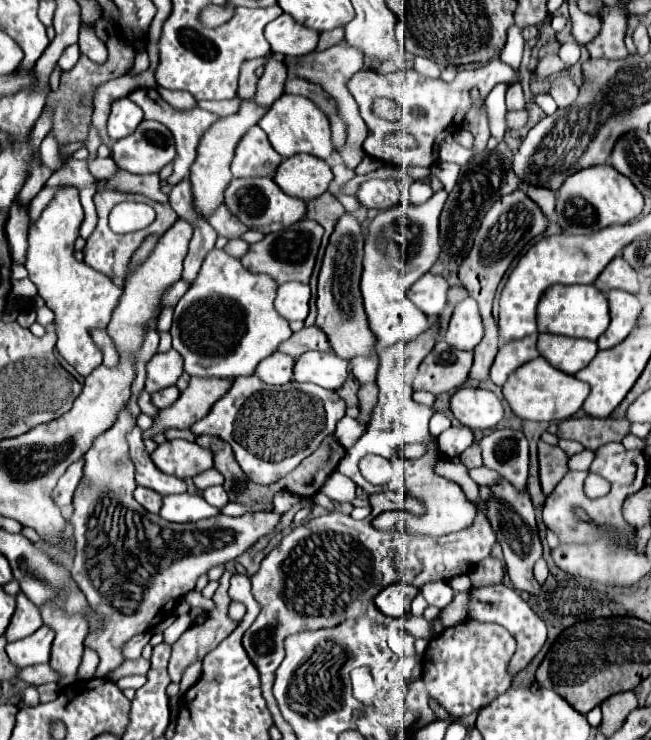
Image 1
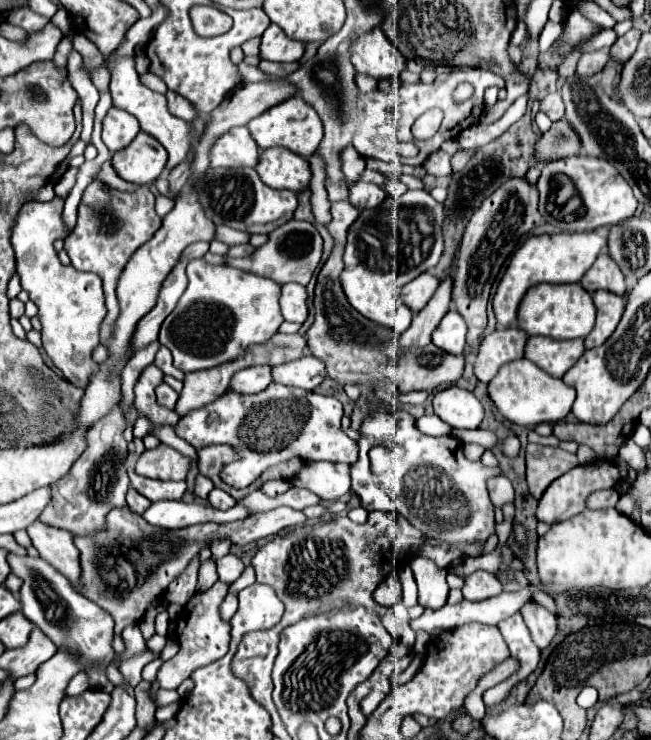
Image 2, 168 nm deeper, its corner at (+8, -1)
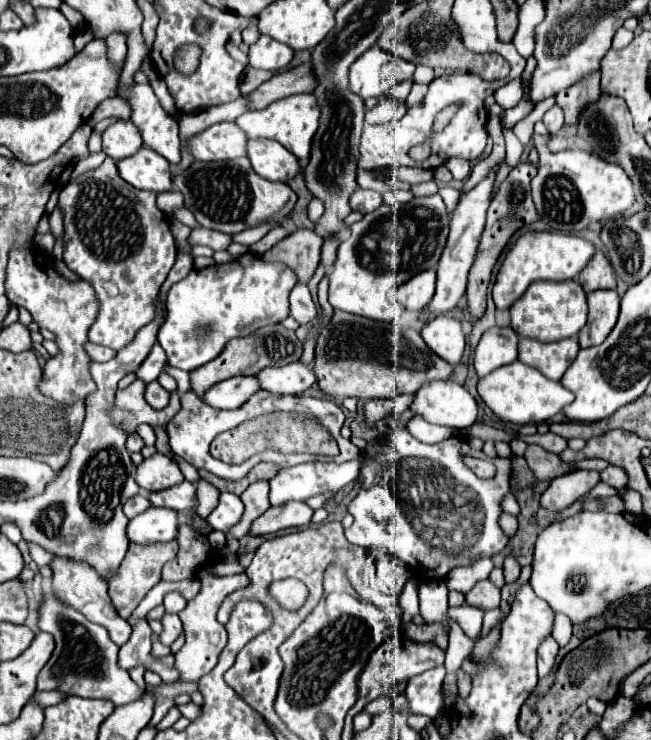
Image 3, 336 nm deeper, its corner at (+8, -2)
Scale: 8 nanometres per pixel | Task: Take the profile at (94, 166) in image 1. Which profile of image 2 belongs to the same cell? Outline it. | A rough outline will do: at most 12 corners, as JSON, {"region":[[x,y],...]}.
{"region":[[68,167],[54,185],[58,197],[66,197],[76,183],[78,167]]}

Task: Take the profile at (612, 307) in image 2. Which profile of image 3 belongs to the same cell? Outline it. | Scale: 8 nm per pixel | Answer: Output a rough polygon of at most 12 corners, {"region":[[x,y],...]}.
{"region":[[616,290],[588,294],[582,348],[602,344],[618,320]]}

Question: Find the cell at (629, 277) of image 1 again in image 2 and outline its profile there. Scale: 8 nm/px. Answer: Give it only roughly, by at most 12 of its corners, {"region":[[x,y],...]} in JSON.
{"region":[[602,253],[580,283],[598,289],[626,293],[622,271]]}

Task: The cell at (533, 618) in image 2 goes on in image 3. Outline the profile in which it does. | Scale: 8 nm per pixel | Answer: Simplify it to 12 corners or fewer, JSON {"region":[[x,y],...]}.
{"region":[[548,638],[538,648],[538,674],[546,678],[558,654],[558,644]]}

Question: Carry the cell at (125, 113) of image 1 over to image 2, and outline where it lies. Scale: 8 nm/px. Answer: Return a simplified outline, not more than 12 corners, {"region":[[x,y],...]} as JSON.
{"region":[[112,107],[102,121],[110,153],[124,149],[138,131],[138,119]]}

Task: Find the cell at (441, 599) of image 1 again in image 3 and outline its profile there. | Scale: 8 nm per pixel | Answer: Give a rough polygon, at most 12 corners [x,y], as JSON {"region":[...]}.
{"region":[[444,580],[420,584],[420,616],[446,622]]}

